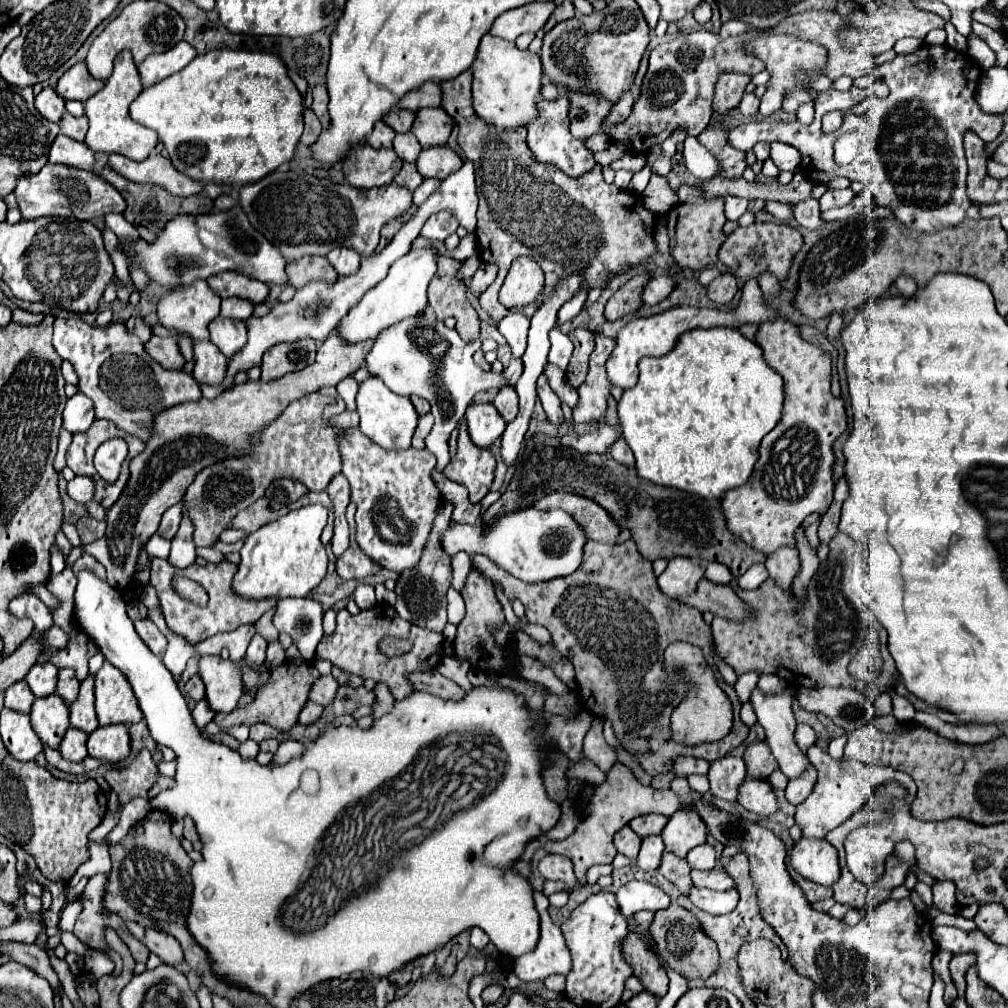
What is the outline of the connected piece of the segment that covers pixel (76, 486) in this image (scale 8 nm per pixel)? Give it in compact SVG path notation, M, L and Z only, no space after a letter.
M76 476L74 480L68 482L68 494L70 498L74 498L76 502L82 502L82 504L88 504L94 494L94 482L92 478L84 478L84 476Z

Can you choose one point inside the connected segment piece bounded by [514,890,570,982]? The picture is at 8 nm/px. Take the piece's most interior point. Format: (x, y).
(540, 963)

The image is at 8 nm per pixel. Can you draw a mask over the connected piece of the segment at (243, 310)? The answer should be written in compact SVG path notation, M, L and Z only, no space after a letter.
M228 298L222 300L222 308L220 308L220 316L228 316L228 318L236 318L236 320L248 320L252 316L252 308L254 304L242 298Z

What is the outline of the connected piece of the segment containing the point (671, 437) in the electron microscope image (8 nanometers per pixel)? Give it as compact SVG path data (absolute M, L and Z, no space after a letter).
M694 328L688 330L688 334L682 334L676 348L660 358L654 356L646 356L638 362L640 368L640 380L632 390L624 390L624 396L618 402L618 416L622 422L622 436L628 442L628 446L632 448L634 456L636 456L636 470L642 478L654 482L654 484L662 484L662 486L672 486L672 488L680 488L684 492L696 494L700 498L708 498L708 500L718 500L722 498L722 494L726 490L744 486L744 482L748 482L754 464L758 460L758 446L762 442L762 438L778 424L780 414L782 414L782 406L784 406L784 380L780 378L780 374L776 370L772 370L762 356L762 350L758 348L758 344L750 342L748 338L744 338L736 328Z

